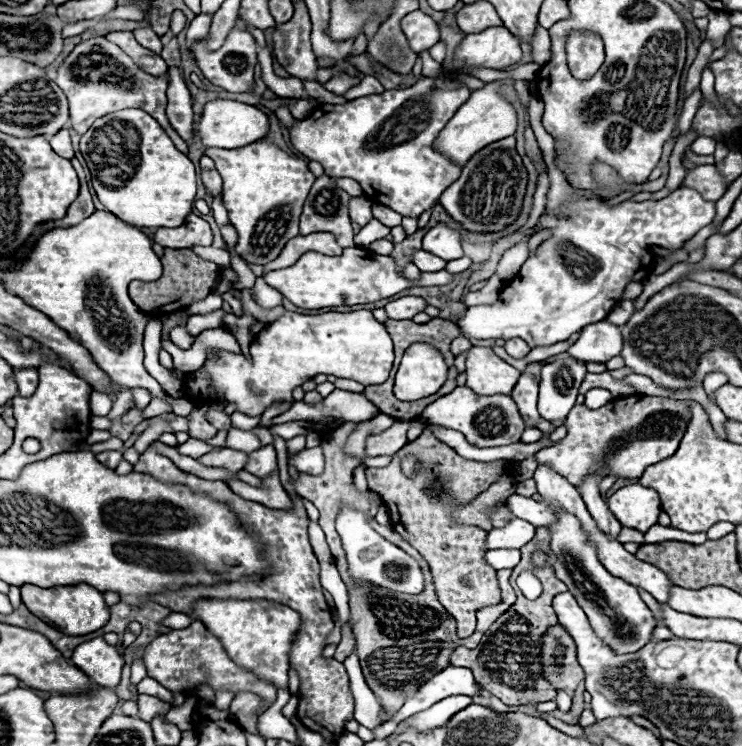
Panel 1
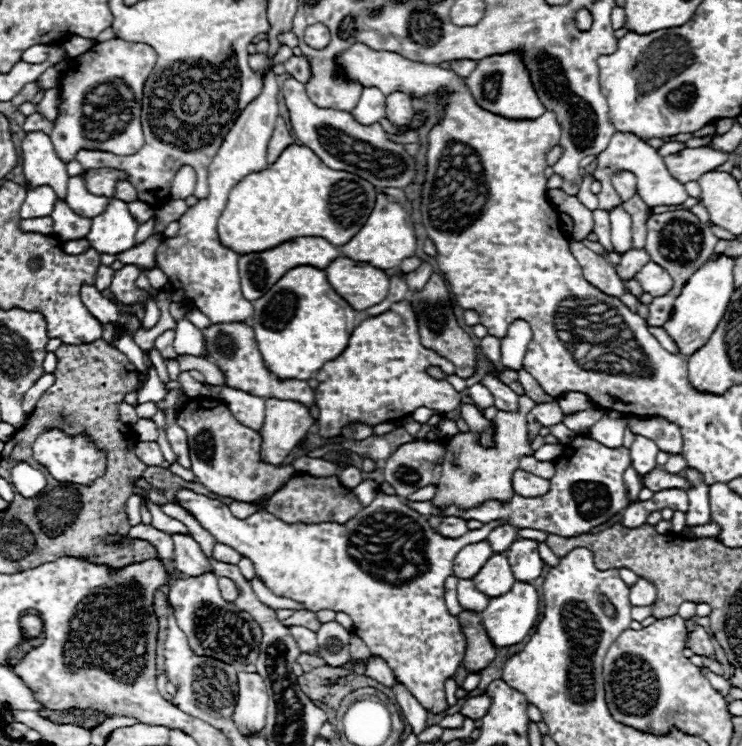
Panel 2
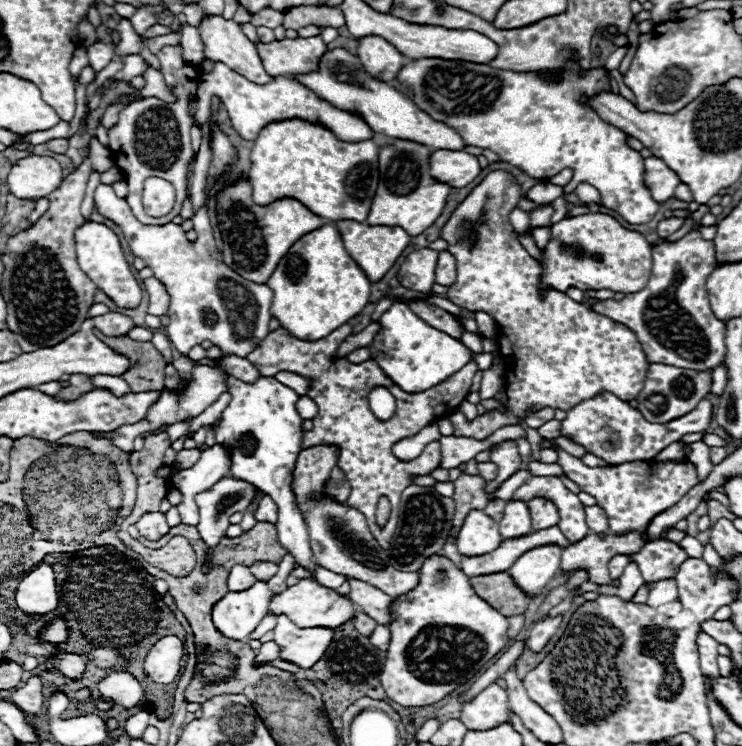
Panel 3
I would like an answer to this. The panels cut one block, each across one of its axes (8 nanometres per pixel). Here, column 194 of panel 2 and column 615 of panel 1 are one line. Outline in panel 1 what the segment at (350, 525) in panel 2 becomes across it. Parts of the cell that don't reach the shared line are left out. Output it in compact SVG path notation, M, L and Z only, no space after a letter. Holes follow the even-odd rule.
M640 484L624 486L612 494L608 498L608 510L624 528L634 528L638 532L648 532L662 512L658 494Z

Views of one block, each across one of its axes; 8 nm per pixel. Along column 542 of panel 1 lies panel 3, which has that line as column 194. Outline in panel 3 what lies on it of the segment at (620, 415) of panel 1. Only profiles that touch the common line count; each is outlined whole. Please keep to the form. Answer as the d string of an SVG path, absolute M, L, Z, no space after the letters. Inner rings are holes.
M194 448L194 450L182 450L182 452L178 452L178 456L176 456L176 468L178 470L188 470L190 466L194 466L194 462L200 458L200 450L198 448Z

